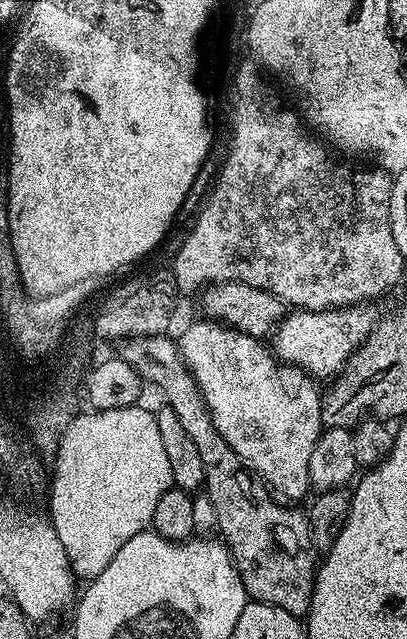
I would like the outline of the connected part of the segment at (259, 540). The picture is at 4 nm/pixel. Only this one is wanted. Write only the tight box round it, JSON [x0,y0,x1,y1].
[120,334,316,617]

